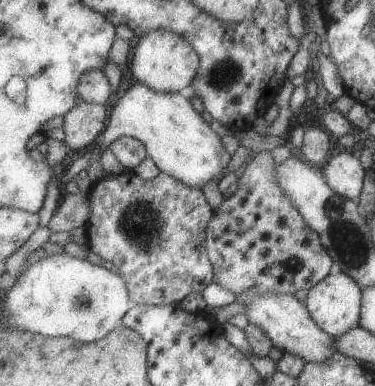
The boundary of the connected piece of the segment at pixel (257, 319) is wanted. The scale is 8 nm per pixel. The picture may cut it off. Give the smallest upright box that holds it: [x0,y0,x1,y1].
[237,292,337,362]

